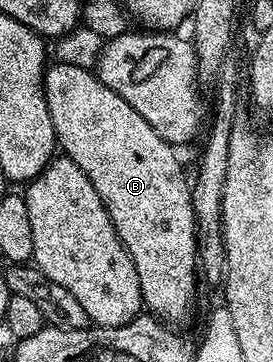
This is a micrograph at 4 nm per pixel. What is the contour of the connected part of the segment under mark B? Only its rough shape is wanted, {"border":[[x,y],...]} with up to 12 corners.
{"border":[[48,64],[58,148],[101,195],[146,312],[201,269],[176,146],[91,69]]}

